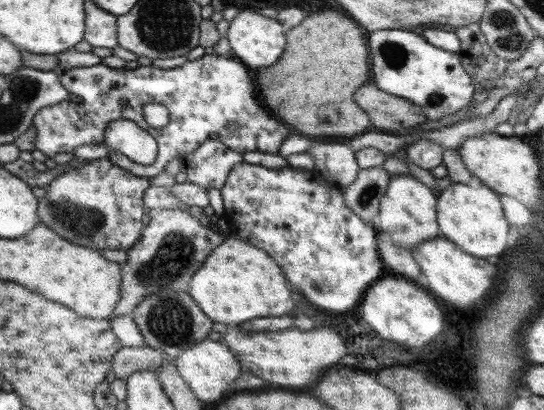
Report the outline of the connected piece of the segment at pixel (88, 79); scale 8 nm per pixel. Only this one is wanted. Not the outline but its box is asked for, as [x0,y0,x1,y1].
[31,54,290,178]

